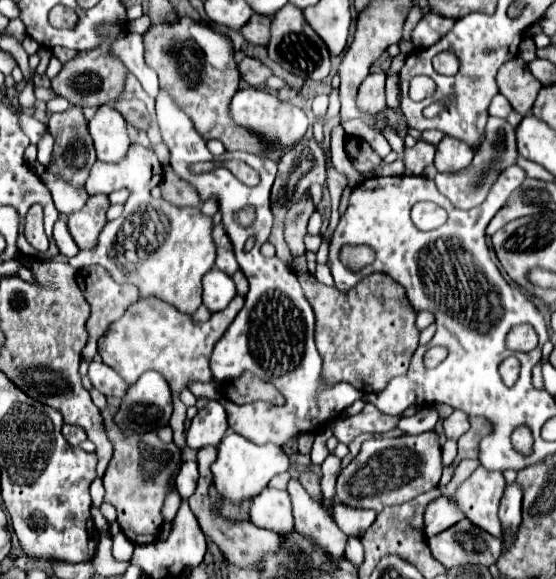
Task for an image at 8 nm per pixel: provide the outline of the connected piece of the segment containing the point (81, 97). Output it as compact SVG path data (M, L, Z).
M110 26L114 28L112 30L112 36L106 44L94 48L94 50L86 50L86 52L80 52L74 60L66 62L62 66L62 70L58 72L58 76L54 76L50 82L52 82L52 90L66 98L70 104L74 106L102 106L102 104L108 104L108 102L114 102L120 92L124 90L124 78L126 78L126 66L116 60L110 52L108 52L108 46L110 42L116 38L116 34L120 34L120 30L116 30L116 26Z

